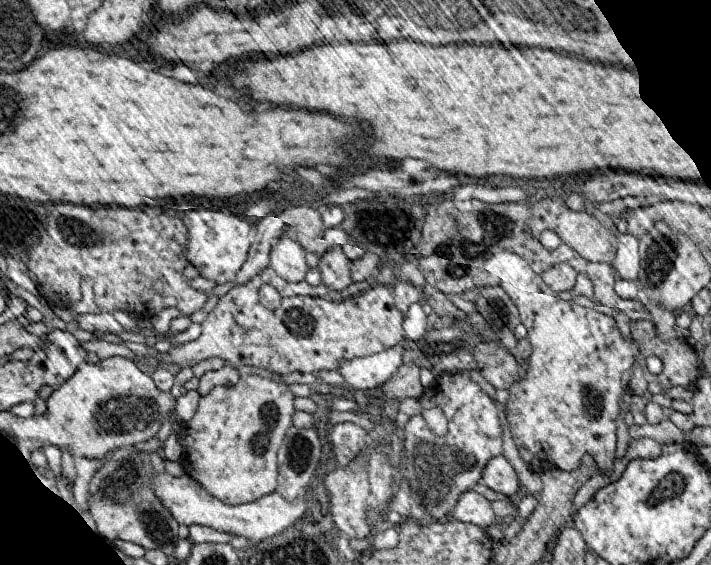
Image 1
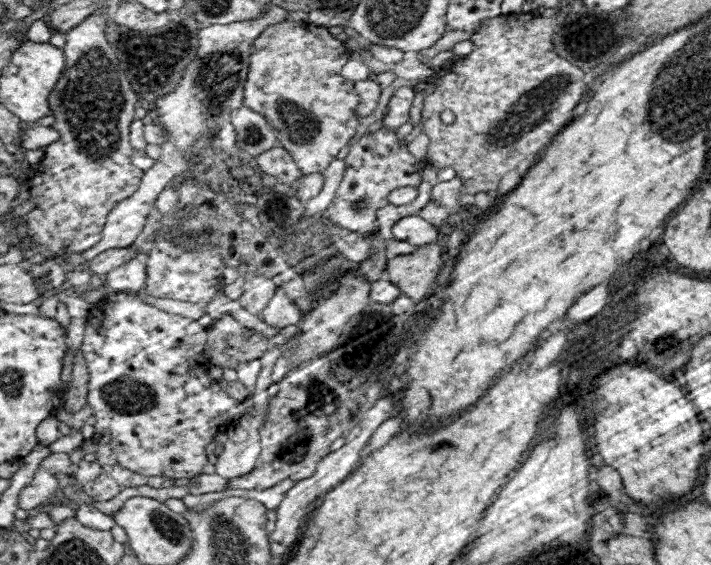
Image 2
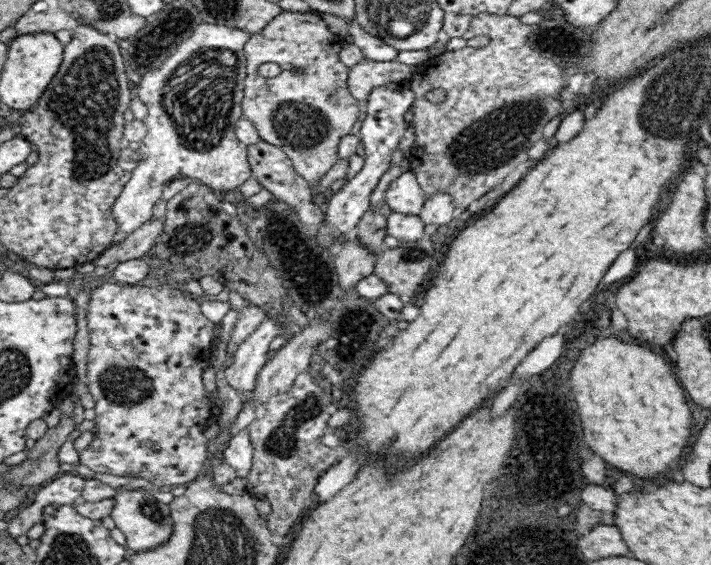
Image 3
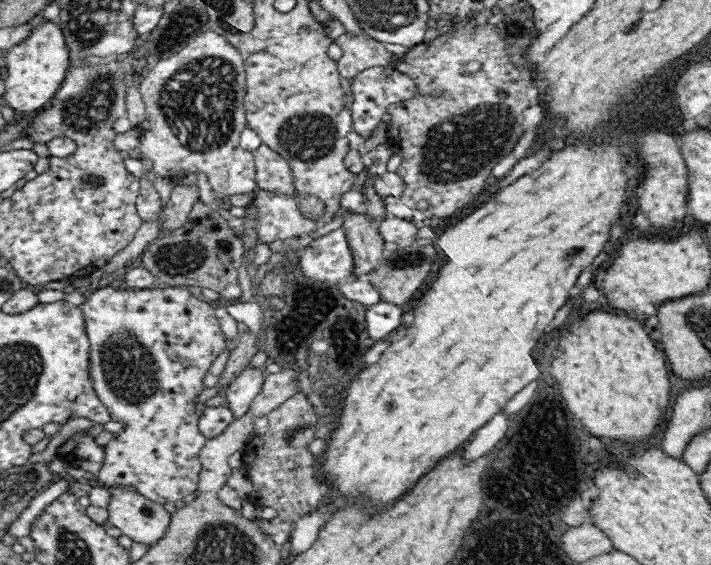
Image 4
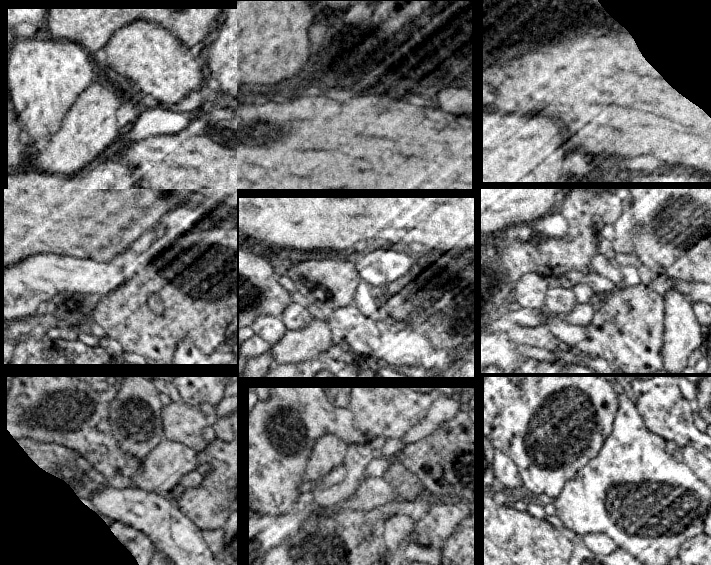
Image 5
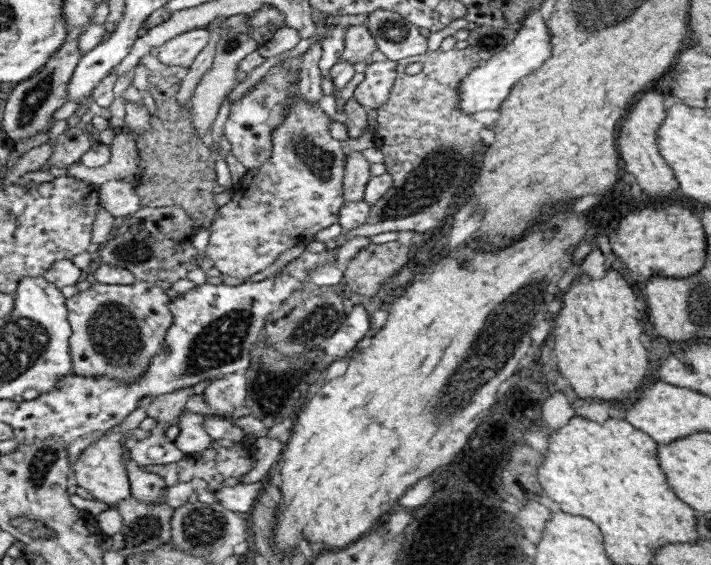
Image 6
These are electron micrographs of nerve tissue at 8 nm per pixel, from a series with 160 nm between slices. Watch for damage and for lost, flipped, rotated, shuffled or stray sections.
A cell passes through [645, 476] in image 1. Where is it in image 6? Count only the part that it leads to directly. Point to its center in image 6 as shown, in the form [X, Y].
[31, 349]

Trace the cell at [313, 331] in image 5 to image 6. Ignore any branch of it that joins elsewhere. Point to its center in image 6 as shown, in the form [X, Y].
[356, 172]

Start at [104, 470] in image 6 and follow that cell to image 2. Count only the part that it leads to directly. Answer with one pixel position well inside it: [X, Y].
[160, 538]

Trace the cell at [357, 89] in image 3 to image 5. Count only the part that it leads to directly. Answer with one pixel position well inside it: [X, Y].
[182, 424]

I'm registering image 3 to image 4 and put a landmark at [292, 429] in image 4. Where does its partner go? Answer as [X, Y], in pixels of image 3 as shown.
[284, 421]

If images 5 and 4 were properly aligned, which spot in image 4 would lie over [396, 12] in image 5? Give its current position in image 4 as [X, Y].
[547, 494]

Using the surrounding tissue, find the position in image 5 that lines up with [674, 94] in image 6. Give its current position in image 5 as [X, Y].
[16, 161]

